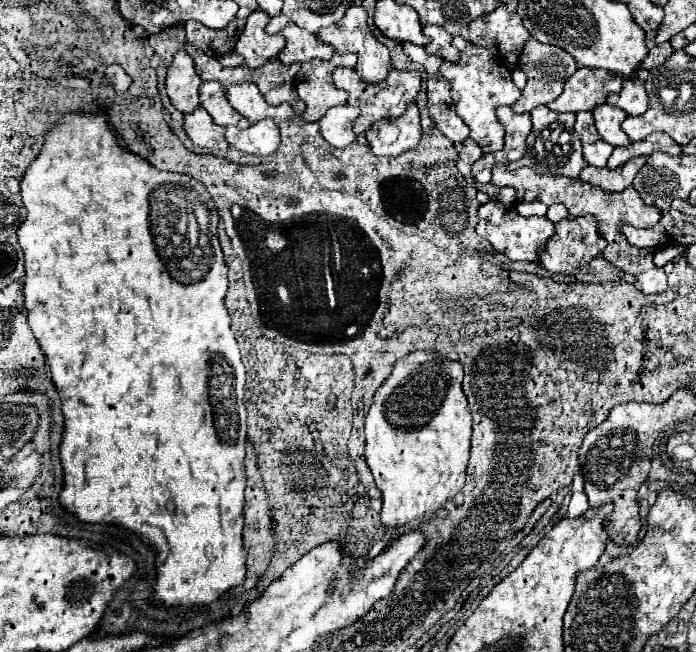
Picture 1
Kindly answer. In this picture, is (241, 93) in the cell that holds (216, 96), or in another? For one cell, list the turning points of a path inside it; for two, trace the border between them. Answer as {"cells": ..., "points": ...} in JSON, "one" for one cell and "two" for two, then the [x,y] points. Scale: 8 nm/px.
{"cells":"two","points":[[227,87],[226,94],[232,108],[242,114],[244,118],[247,118],[251,124]]}

